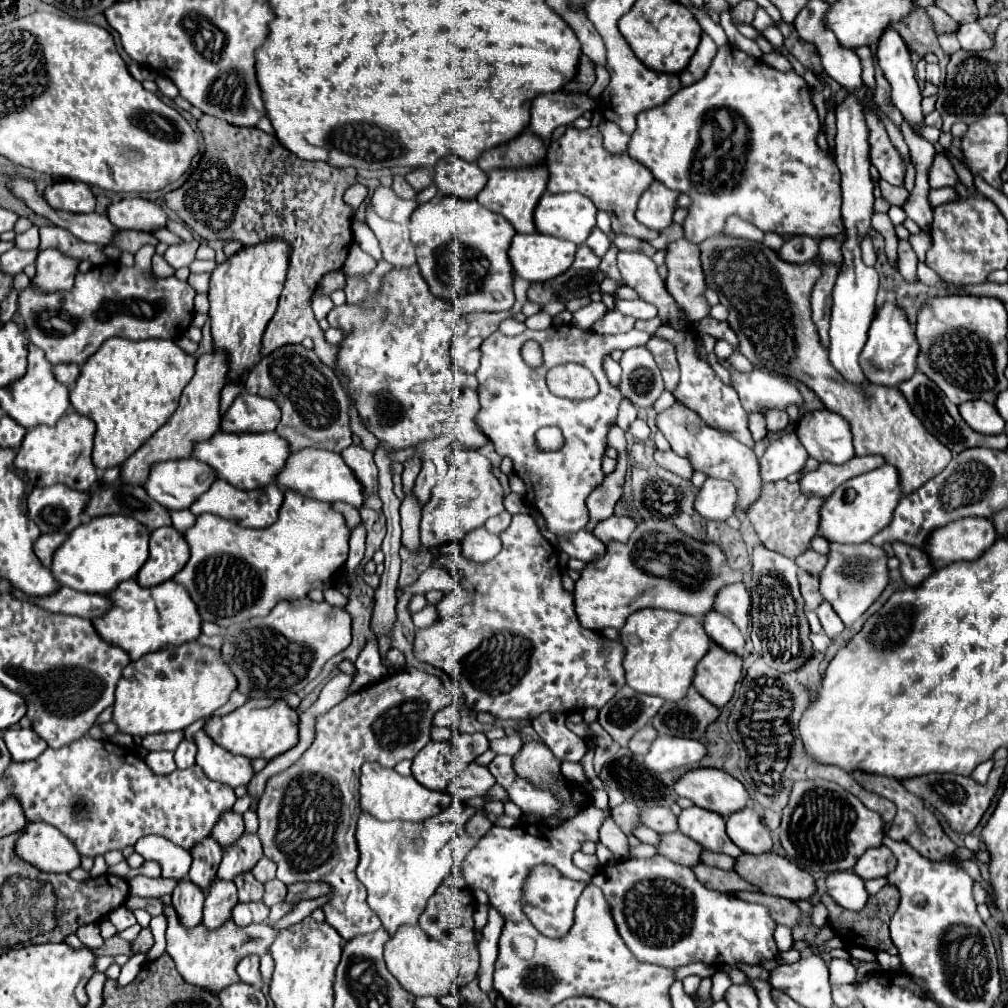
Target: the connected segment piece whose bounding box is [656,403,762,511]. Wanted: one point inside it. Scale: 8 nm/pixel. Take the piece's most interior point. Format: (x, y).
(716, 455)

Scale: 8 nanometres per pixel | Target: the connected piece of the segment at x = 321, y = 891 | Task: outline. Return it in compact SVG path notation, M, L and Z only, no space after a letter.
M310 881L310 883L294 883L294 885L288 885L288 895L286 895L286 901L302 901L302 899L316 899L316 897L322 897L322 895L328 895L330 893L330 885L328 883L316 883L316 881Z

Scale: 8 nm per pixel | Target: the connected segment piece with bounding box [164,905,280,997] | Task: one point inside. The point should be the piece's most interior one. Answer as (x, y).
(207, 959)

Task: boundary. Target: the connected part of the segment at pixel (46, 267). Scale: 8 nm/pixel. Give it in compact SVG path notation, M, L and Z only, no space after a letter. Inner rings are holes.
M44 249L38 255L36 277L32 279L42 291L68 291L74 285L80 259L64 255L60 249Z

